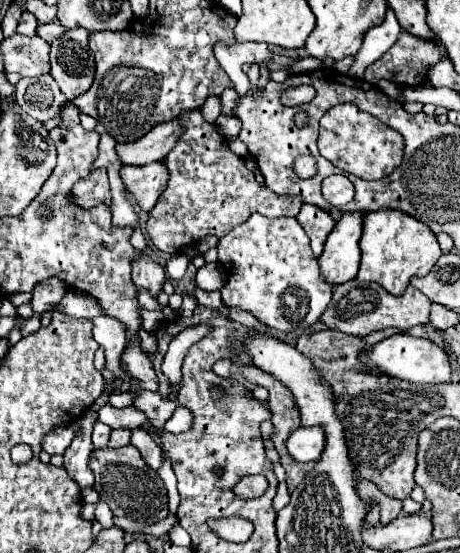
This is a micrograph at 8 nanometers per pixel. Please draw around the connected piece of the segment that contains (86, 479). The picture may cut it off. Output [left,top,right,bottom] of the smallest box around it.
[64,412,98,486]

